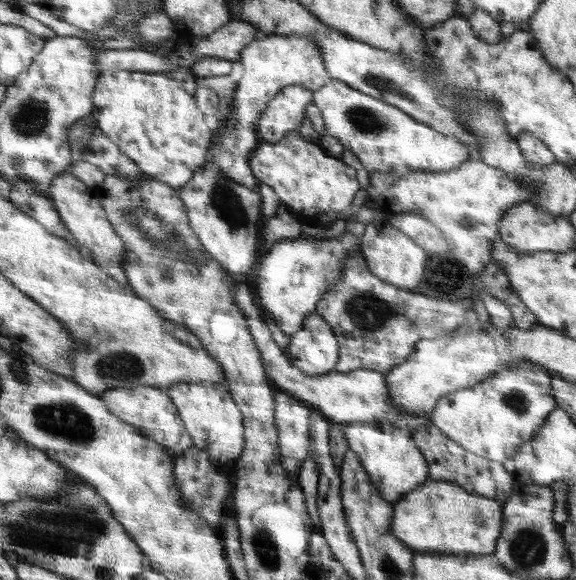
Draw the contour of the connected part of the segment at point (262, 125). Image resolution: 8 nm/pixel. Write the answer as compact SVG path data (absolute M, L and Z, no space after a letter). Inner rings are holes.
M300 85L287 86L261 113L257 134L268 143L278 143L287 133L300 128L304 109L313 102L314 92Z

